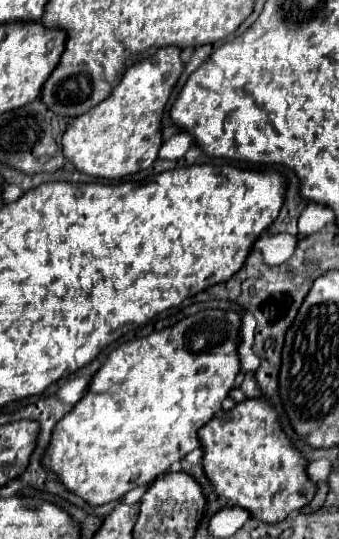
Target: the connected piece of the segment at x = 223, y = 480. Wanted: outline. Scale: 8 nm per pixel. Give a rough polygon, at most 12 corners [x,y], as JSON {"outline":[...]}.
{"outline":[[244,399],[200,431],[220,501],[280,523],[316,487],[276,409]]}

